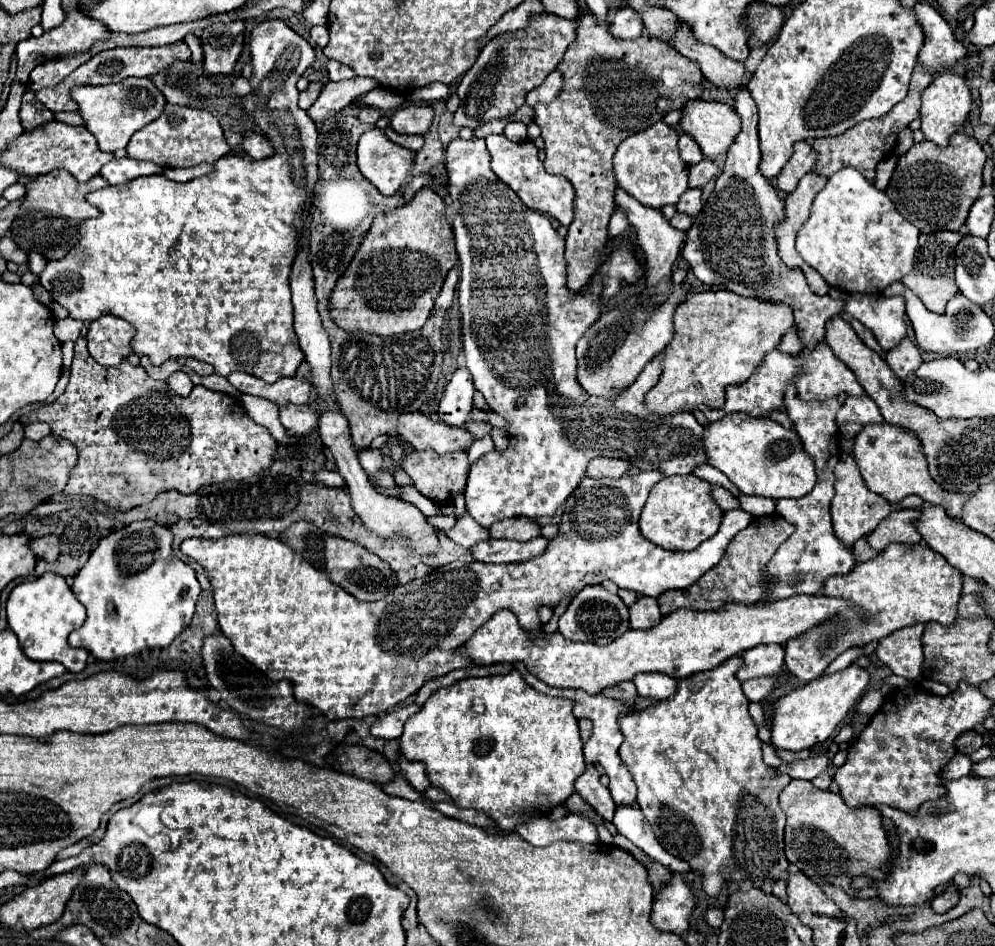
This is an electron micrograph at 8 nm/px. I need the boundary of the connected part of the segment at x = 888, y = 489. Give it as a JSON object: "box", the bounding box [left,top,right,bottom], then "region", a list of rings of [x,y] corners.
{"box":[849,423,967,517],"region":[[[889,423],[863,427],[863,431],[855,435],[855,443],[849,455],[855,459],[867,489],[883,495],[889,503],[897,503],[907,495],[919,495],[925,503],[945,507],[951,517],[961,517],[961,509],[967,501],[967,495],[949,493],[943,487],[937,487],[937,483],[933,483],[927,471],[925,455],[921,451],[921,441],[917,441],[915,435],[905,431],[903,427],[893,427]]]}

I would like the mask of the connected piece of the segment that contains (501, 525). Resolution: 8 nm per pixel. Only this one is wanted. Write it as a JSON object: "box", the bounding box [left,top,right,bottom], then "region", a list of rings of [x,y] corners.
{"box":[489,517,541,541],"region":[[[513,517],[493,523],[489,527],[489,533],[493,539],[515,539],[515,541],[529,541],[535,537],[541,537],[541,525],[533,519],[525,517]]]}

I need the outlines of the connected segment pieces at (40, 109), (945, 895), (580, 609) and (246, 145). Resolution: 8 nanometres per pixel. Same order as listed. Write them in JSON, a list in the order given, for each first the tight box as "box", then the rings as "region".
[{"box":[21,91,53,131],"region":[[[25,91],[23,95],[23,105],[21,105],[21,123],[25,131],[31,131],[47,121],[51,121],[53,115],[49,115],[49,111],[45,109],[45,105],[41,101],[37,101],[33,91]]]},{"box":[931,889,959,915],"region":[[[947,889],[947,891],[939,893],[939,895],[931,901],[931,907],[933,907],[933,911],[937,911],[939,915],[943,915],[945,911],[953,909],[953,907],[957,905],[957,901],[959,901],[959,891]]]},{"box":[559,585,629,645],"region":[[[601,585],[583,587],[573,597],[573,601],[565,609],[565,613],[559,617],[559,633],[573,641],[589,641],[589,643],[597,643],[597,645],[607,645],[607,643],[615,641],[617,637],[621,637],[627,629],[629,629],[627,605],[623,603],[623,599],[619,595],[609,593]]]},{"box":[241,131,273,159],"region":[[[251,131],[243,133],[241,147],[251,159],[265,159],[265,157],[273,155],[273,145],[267,141],[267,137],[265,135],[255,135]]]}]

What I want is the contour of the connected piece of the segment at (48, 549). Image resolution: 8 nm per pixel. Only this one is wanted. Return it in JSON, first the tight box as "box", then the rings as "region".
{"box":[31,535,59,563],"region":[[[47,535],[47,537],[41,537],[41,539],[33,539],[33,541],[31,541],[31,551],[33,551],[39,559],[51,563],[51,561],[55,561],[57,555],[59,555],[59,539],[57,539],[55,535]]]}

